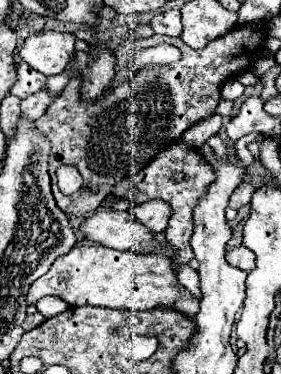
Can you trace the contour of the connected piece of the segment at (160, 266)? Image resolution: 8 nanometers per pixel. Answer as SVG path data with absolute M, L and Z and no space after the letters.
M95 245L93 257L89 247L73 247L71 253L59 257L51 269L39 277L27 295L27 303L35 305L39 299L55 295L61 297L71 307L77 305L97 305L97 307L113 307L113 309L129 309L129 311L147 311L159 305L173 307L187 317L195 317L199 309L199 299L191 297L187 289L183 289L177 281L175 271L171 269L171 261L165 255L141 255L133 251L115 251L109 247Z

